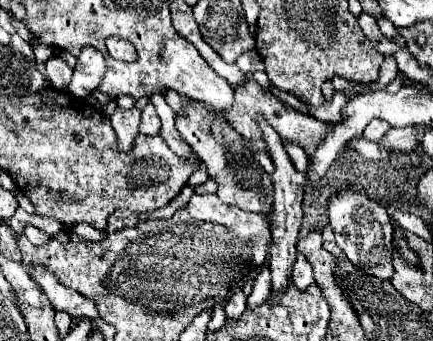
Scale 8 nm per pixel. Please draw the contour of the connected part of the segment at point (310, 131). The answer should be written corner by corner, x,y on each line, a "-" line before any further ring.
246,76
246,82
242,82
242,86
238,86
238,90
234,90
234,106
230,106
230,110
218,110
220,118
226,118
226,122
230,122
230,126
234,126
234,130
238,130
244,138
262,138
262,132
256,124
258,116
264,116
270,126
284,138
290,138
294,142
298,142
306,154
312,154
318,146
318,138
322,138
326,134
326,124
320,120
314,120
312,116
304,116
292,108
286,108
272,92
264,90
252,76

